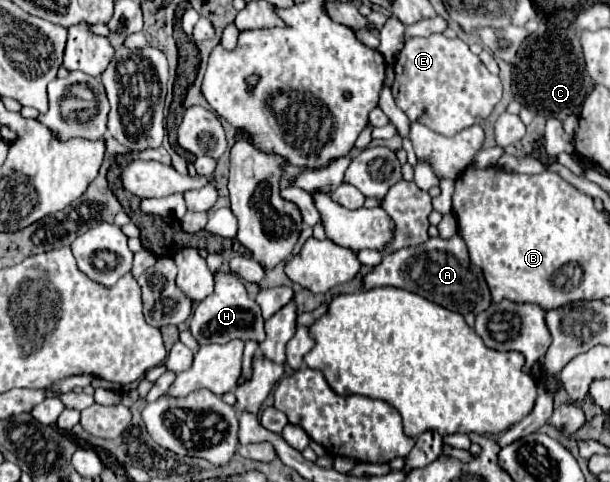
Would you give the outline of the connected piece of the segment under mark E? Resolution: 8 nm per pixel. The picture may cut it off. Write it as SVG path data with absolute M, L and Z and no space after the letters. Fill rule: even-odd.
M431 34L427 38L417 36L405 42L403 50L397 54L395 60L395 82L391 90L397 106L409 116L411 122L421 122L443 136L453 136L459 130L473 126L479 120L485 120L493 112L495 104L501 100L499 76L491 74L479 60L479 56L475 56L463 40L447 38L445 34Z

